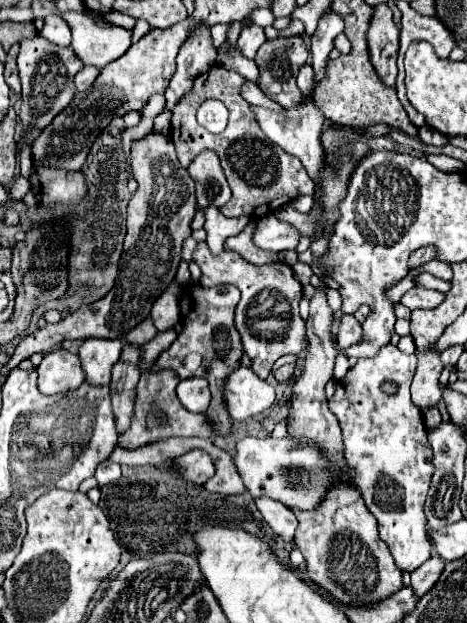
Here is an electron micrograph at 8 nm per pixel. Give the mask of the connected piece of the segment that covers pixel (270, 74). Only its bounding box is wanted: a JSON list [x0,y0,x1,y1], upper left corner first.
[254,36,308,108]

